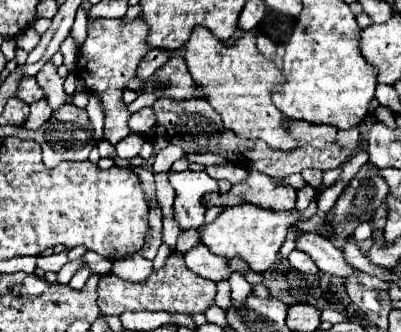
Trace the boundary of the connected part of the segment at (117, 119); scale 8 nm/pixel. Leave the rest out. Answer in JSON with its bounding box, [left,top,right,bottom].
[76,17,148,143]

